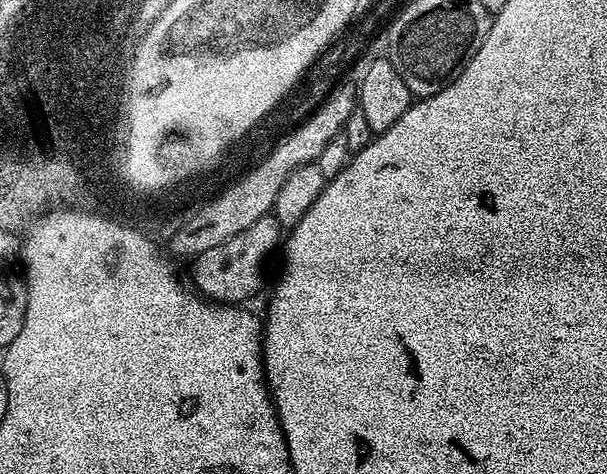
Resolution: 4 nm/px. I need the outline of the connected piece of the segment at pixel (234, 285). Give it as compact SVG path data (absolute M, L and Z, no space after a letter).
M269 214L258 218L258 222L246 226L230 242L222 242L222 246L214 246L214 250L206 250L195 257L192 264L192 280L195 291L205 300L218 304L243 305L260 288L264 280L264 263L272 251L282 244L282 229L276 217Z

